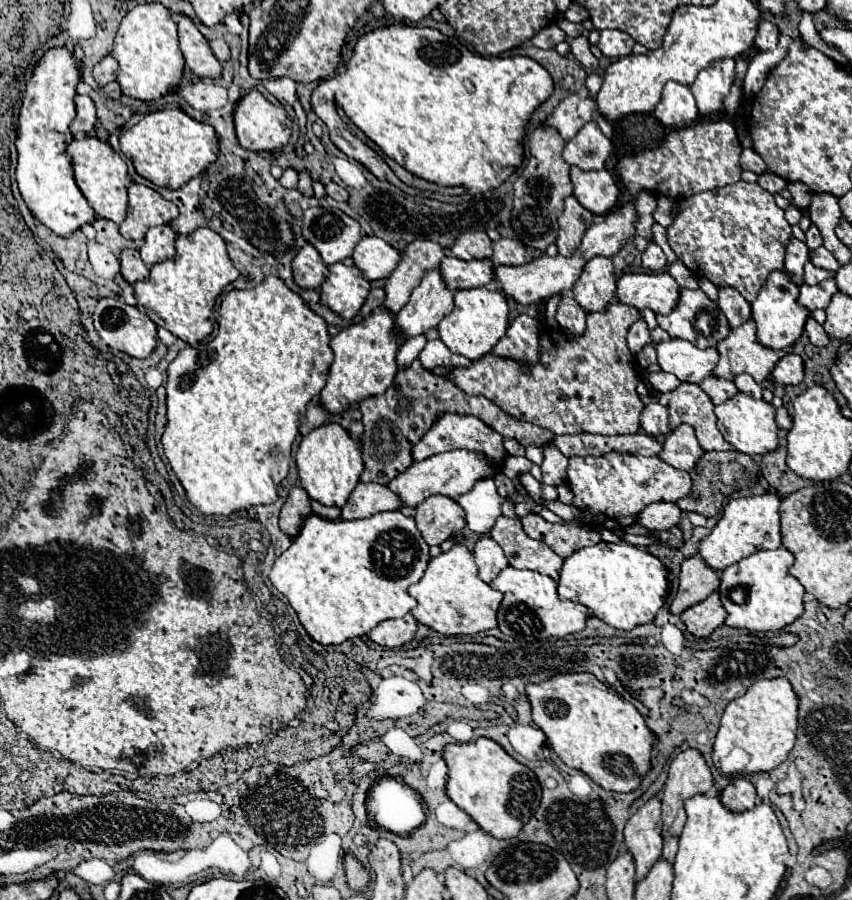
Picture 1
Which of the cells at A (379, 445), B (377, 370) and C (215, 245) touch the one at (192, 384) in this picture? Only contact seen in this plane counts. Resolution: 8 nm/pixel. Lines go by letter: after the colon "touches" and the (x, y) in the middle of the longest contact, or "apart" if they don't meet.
A: apart
B: touches (328, 368)
C: touches (217, 306)

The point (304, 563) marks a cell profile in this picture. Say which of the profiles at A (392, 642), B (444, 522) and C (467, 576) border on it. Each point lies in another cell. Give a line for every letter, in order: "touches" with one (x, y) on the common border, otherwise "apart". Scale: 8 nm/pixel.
A: touches (386, 620)
B: touches (419, 531)
C: touches (416, 582)

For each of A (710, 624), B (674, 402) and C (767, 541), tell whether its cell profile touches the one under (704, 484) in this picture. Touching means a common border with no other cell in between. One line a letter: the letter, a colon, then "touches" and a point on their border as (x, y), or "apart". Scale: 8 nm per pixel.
A: apart
B: touches (718, 450)
C: touches (725, 503)

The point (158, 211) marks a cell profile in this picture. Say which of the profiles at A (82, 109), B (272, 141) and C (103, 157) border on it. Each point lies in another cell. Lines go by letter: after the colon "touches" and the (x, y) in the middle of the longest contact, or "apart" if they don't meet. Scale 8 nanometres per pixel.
A: apart
B: apart
C: touches (127, 205)

